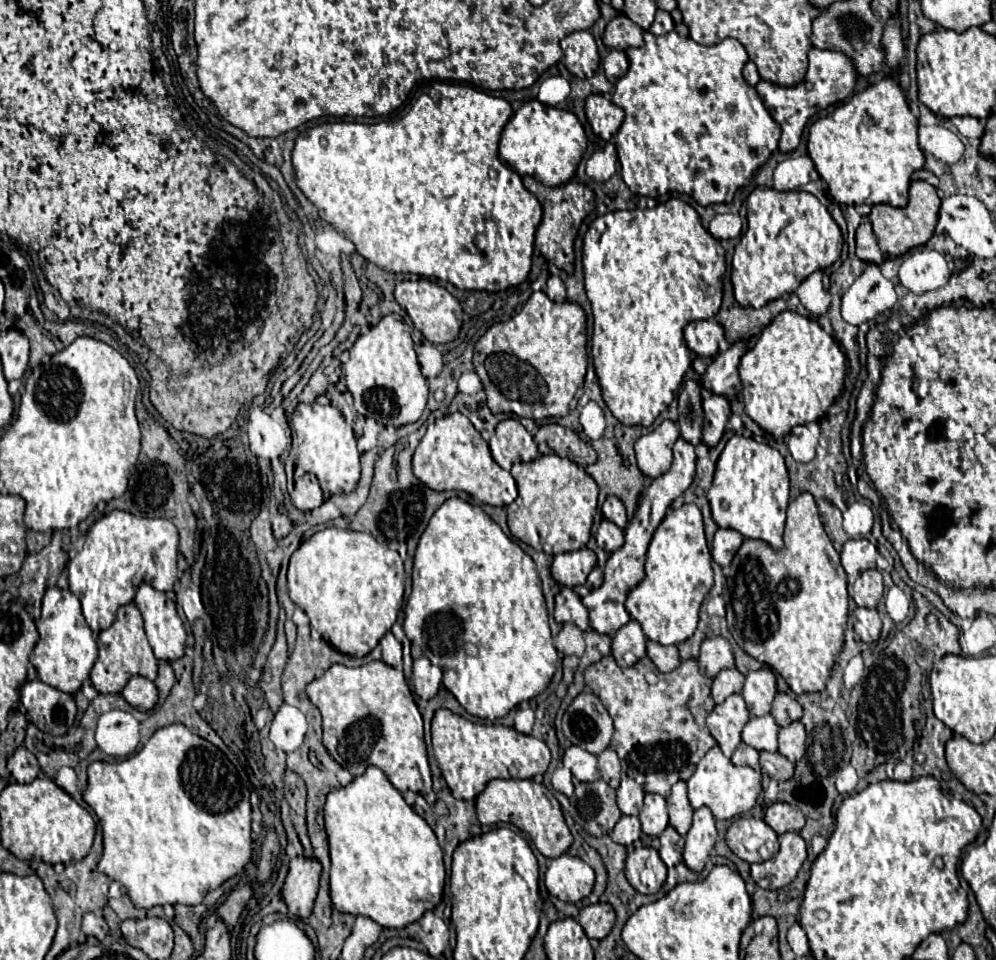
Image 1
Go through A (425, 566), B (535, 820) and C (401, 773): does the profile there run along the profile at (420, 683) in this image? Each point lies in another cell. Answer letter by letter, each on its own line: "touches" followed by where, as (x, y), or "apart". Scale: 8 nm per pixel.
A: touches (437, 665)
B: apart
C: touches (411, 690)

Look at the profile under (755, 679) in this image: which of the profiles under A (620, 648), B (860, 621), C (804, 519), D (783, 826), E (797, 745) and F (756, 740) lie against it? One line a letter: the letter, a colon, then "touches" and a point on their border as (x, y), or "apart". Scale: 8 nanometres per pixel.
A: apart
B: apart
C: touches (770, 667)
D: apart
E: apart
F: touches (760, 715)

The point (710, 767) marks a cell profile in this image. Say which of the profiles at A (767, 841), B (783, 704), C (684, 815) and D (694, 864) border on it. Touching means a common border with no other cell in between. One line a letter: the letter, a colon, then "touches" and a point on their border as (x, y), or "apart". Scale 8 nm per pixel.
A: touches (740, 815)
B: apart
C: touches (688, 797)
D: touches (708, 808)

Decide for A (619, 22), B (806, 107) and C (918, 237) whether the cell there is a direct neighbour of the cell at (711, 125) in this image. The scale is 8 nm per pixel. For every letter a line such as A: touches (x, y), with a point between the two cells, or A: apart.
A: touches (638, 46)
B: touches (770, 116)
C: apart

